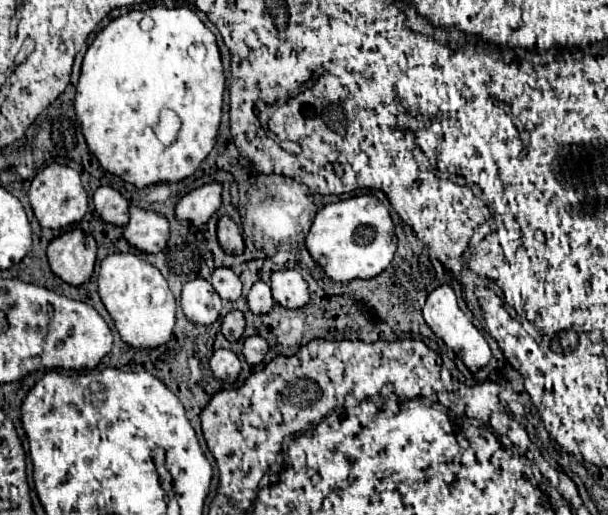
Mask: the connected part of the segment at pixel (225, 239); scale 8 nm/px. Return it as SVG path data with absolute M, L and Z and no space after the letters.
M223 215L219 219L219 225L217 225L217 237L219 237L219 245L223 247L225 253L231 253L231 255L241 255L245 245L243 245L243 237L241 237L241 231L239 227L235 225L235 221L227 215Z

